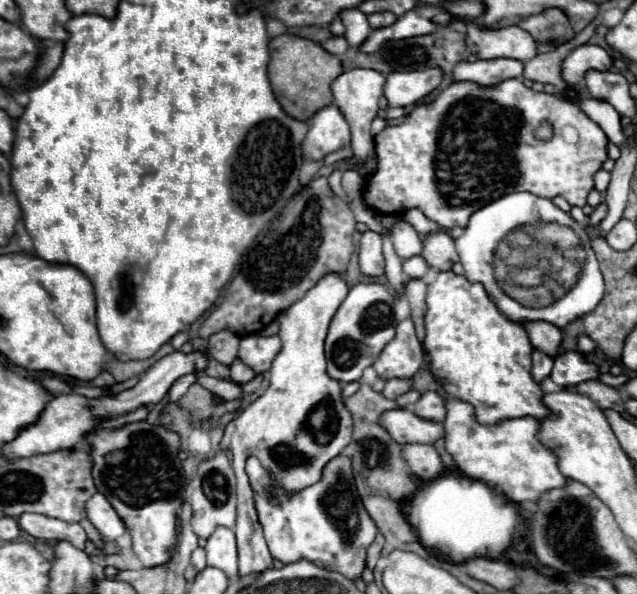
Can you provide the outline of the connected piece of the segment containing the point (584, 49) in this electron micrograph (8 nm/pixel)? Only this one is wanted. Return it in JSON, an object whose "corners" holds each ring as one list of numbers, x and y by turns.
{"corners":[[581,45,569,53,563,61,563,79,575,85,589,69,609,71,613,67,613,57,599,45]]}

